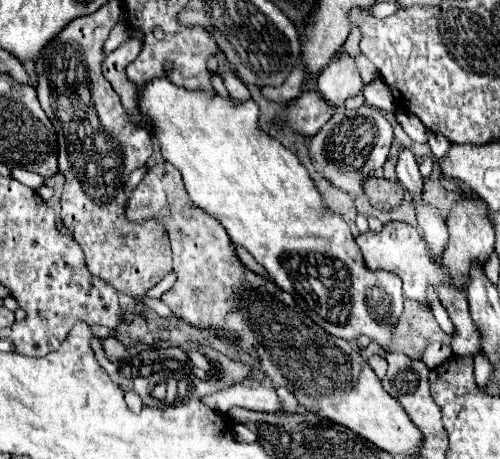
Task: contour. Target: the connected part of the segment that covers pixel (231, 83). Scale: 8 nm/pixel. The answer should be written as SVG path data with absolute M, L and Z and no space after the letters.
M226 72L226 74L222 76L222 80L224 80L224 86L226 86L226 90L228 90L228 94L230 94L232 100L236 100L236 102L246 102L246 100L252 98L252 96L250 96L250 90L238 80L238 76L236 76L234 72Z

